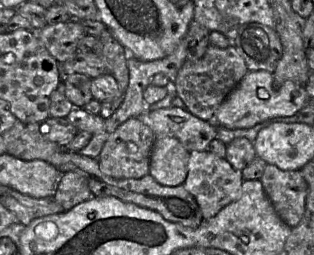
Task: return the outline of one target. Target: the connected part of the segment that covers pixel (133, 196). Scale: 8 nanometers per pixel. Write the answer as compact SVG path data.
M63 151L62 164L58 167L62 173L75 171L87 178L92 197L115 197L124 202L134 203L140 207L158 212L164 219L179 223L183 226L196 228L202 224L204 218L195 198L184 188L179 186L163 186L149 174L139 179L116 179L105 175L98 159L80 155L78 152Z

